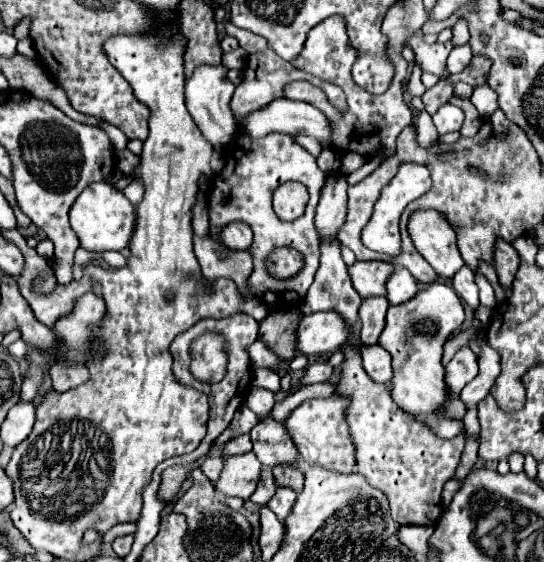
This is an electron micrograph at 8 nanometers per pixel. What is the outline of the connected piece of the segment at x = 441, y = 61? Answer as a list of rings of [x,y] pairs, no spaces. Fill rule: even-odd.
[[[416,32],[408,46],[414,48],[415,62],[418,62],[422,66],[424,72],[430,72],[430,74],[436,74],[436,76],[444,76],[444,80],[450,76],[448,70],[446,70],[446,58],[452,50],[452,44],[446,42],[446,44],[424,44],[423,32]]]

